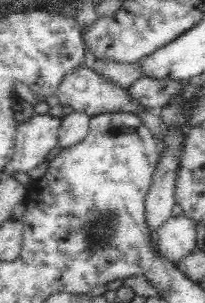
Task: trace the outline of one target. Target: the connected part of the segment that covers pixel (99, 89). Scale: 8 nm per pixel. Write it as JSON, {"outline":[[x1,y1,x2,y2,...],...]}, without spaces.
{"outline":[[80,65,70,70,59,83,56,95,62,105,88,112,90,117,104,112,132,112,145,109,130,101,128,92,100,77,93,68]]}

